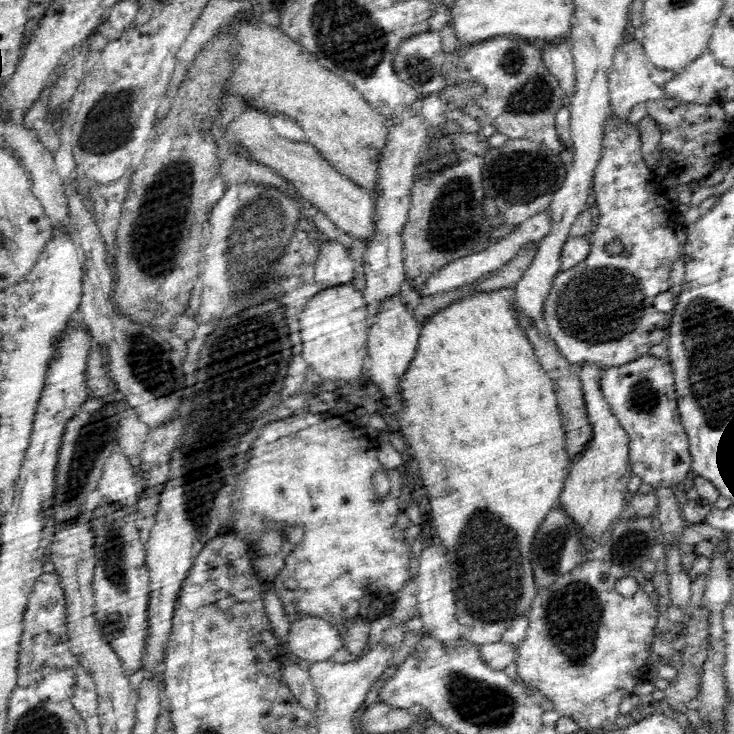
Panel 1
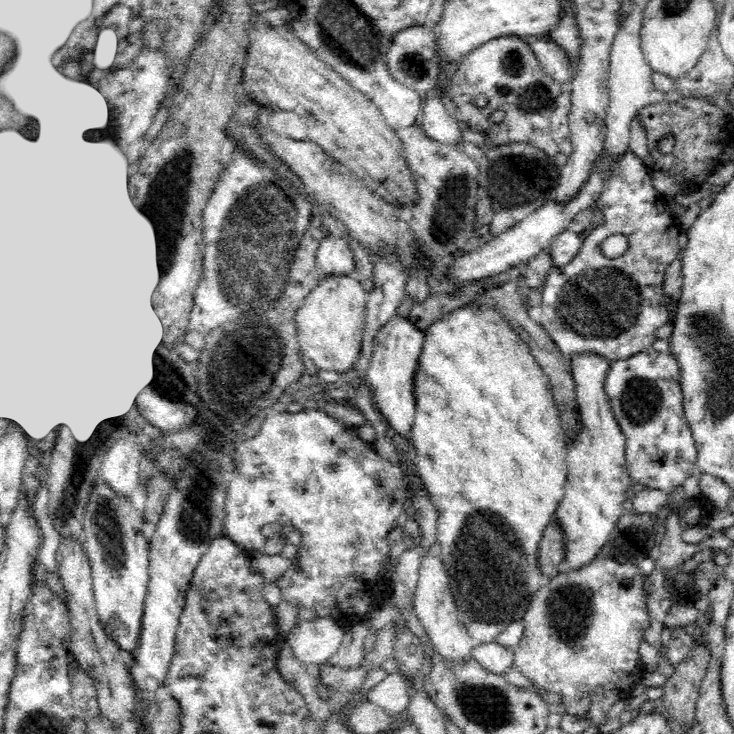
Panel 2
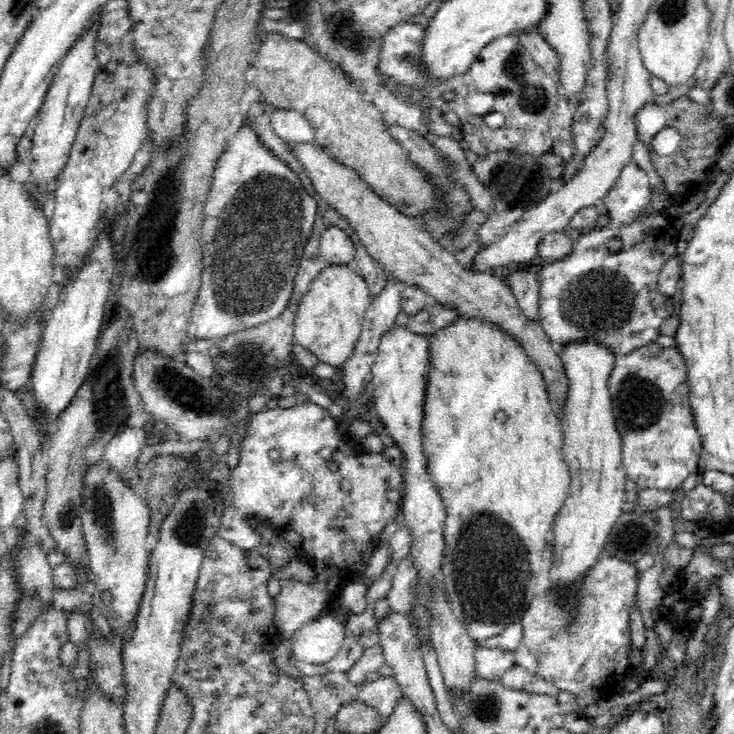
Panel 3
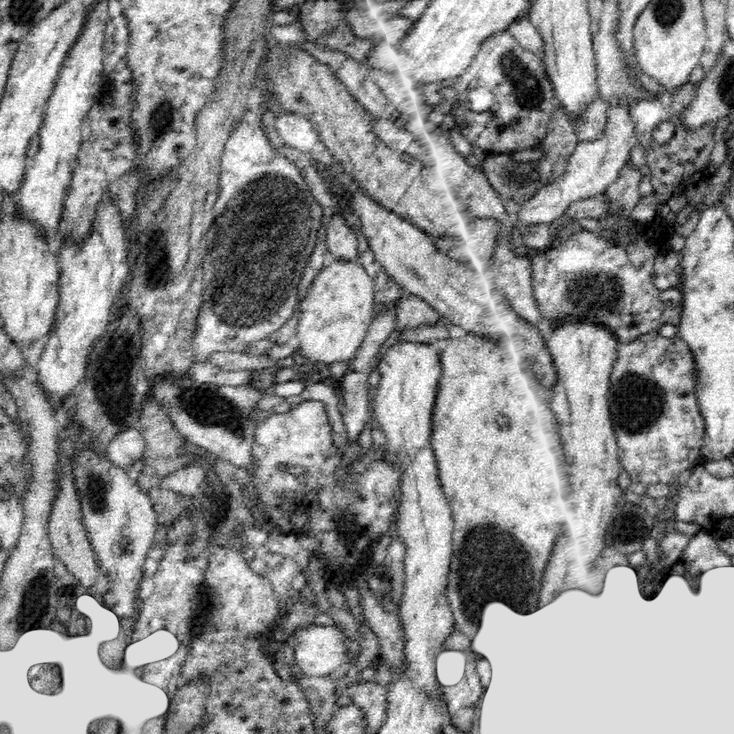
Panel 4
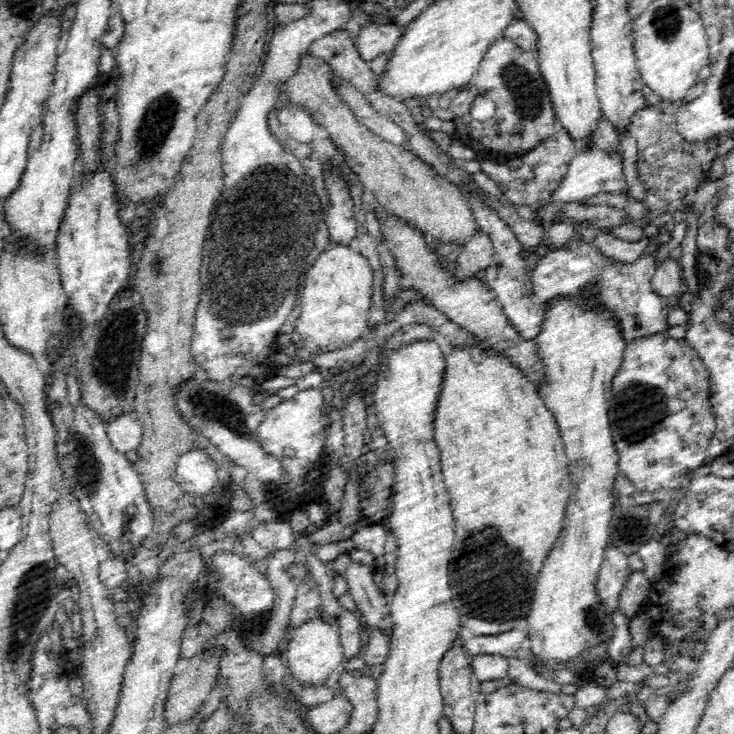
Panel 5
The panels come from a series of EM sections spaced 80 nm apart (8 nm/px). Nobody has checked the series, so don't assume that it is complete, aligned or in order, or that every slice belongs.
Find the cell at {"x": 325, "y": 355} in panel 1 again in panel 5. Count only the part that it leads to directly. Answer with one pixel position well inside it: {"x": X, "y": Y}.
{"x": 336, "y": 293}

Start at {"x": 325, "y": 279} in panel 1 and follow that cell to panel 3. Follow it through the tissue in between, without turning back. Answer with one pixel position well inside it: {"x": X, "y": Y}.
{"x": 336, "y": 247}

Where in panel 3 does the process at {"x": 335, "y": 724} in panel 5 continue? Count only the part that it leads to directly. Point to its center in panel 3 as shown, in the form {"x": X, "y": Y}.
{"x": 354, "y": 719}

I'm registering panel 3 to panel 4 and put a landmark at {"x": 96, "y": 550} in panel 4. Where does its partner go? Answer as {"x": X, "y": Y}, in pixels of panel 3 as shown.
{"x": 94, "y": 544}

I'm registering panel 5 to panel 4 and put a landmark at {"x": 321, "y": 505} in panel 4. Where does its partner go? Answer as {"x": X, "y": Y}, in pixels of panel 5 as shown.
{"x": 319, "y": 499}

